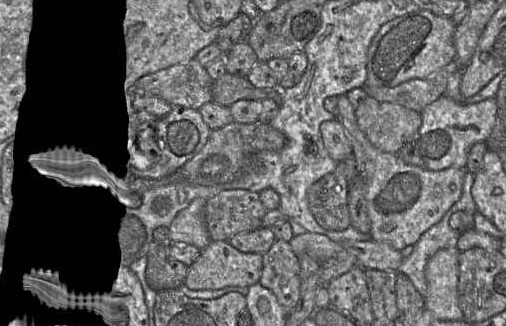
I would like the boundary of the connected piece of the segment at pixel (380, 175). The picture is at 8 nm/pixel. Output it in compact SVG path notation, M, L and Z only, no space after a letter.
M347 95L338 99L338 120L341 121L353 147L353 156L357 162L359 176L363 181L363 191L371 220L371 239L389 244L397 250L413 246L420 236L442 220L446 212L460 199L463 191L466 169L455 167L433 171L405 163L398 154L386 153L376 148L360 129L356 118L356 109Z

